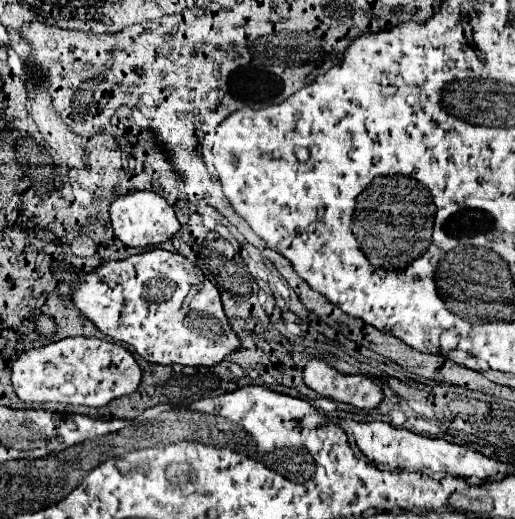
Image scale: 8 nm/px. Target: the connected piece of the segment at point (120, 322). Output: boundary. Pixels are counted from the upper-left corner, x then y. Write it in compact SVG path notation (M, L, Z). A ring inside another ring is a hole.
M155 248L145 254L129 256L117 262L105 262L101 270L95 270L87 276L81 288L73 294L73 300L81 314L87 316L105 336L113 338L115 342L129 344L147 362L213 366L219 364L227 354L235 352L239 346L239 340L233 334L223 312L217 286L203 276L197 264L177 252L169 252L163 248Z

